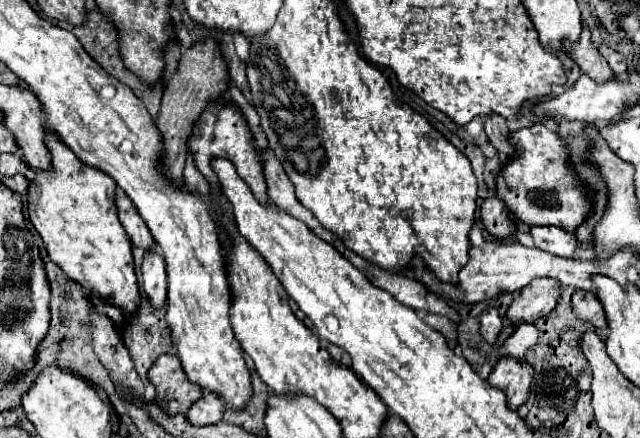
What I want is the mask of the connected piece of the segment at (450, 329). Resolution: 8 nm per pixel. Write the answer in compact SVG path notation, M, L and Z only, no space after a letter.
M427 314L427 316L423 318L423 322L429 324L431 328L435 328L437 332L441 332L441 334L447 338L449 344L455 344L455 342L457 342L457 326L455 326L449 318L437 316L437 314Z

